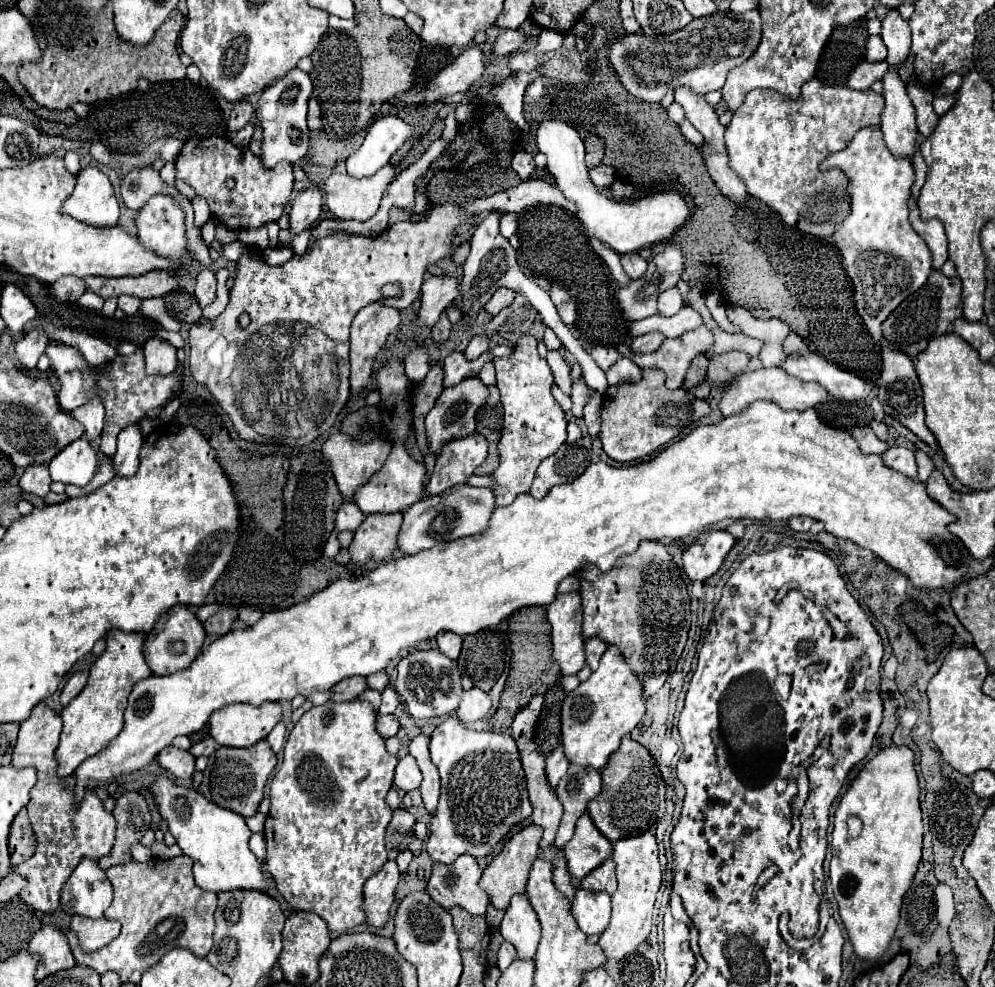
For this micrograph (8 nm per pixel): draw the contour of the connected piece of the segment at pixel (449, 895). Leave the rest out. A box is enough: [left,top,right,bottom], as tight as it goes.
[427,855,489,915]

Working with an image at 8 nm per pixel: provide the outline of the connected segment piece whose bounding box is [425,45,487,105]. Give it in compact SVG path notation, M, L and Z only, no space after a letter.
M469 45L451 65L439 71L427 85L427 101L425 105L437 103L443 95L465 93L477 81L483 79L485 73L485 53L479 45Z

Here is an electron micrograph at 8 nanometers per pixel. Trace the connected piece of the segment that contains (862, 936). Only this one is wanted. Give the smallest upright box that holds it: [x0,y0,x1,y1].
[829,745,923,965]

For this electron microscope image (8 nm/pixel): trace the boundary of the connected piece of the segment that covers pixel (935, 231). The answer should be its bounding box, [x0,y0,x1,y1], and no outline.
[909,197,949,271]

